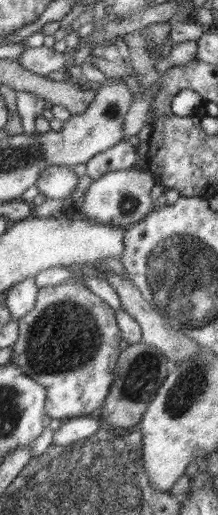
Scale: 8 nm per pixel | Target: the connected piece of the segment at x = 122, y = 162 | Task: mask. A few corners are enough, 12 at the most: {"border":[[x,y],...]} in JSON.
{"border":[[125,140],[85,164],[97,180],[109,171],[131,169],[138,159]]}

